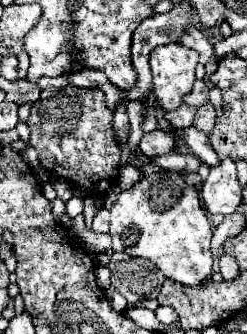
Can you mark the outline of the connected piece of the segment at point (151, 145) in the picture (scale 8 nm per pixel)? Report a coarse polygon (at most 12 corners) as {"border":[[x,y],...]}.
{"border":[[161,129],[145,133],[139,149],[147,157],[175,151],[175,139]]}

